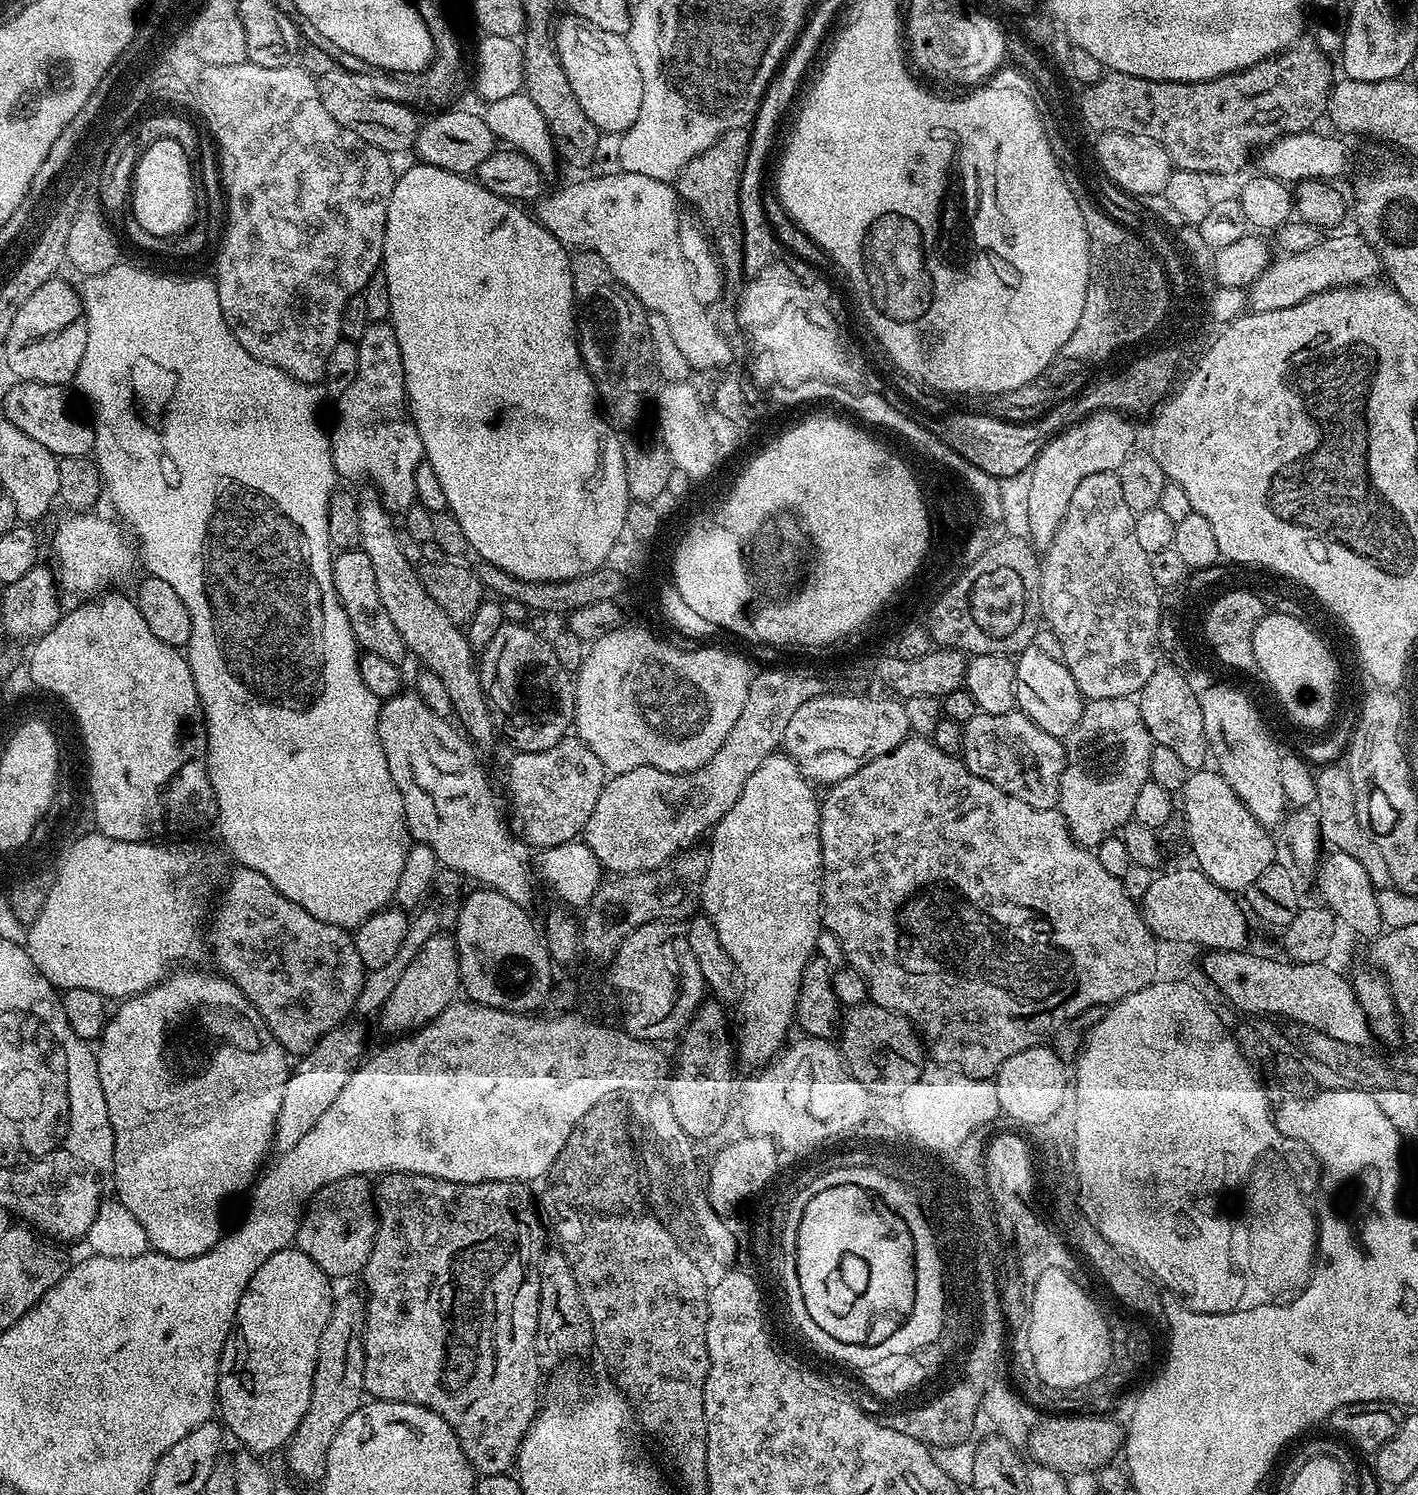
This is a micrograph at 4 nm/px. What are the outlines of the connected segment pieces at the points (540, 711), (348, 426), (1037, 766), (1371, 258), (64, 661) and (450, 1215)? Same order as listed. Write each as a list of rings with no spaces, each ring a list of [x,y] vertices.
[[[506,622],[490,638],[490,646],[479,653],[480,685],[488,695],[489,705],[498,721],[499,731],[505,736],[516,752],[537,752],[550,750],[558,741],[569,735],[576,718],[576,693],[573,689],[573,673],[562,668],[554,654],[551,643],[540,637],[524,624]]]
[[[372,322],[361,334],[356,344],[358,350],[358,378],[350,382],[346,394],[335,401],[336,425],[330,428],[332,457],[336,467],[336,475],[341,481],[360,480],[369,476],[373,480],[375,491],[379,492],[385,508],[393,514],[407,510],[411,504],[417,503],[414,474],[420,464],[425,463],[422,438],[412,421],[408,411],[408,391],[402,366],[402,350],[398,350],[398,334],[394,334],[391,323]]]
[[[1019,710],[1006,714],[986,714],[977,711],[964,729],[962,759],[978,778],[994,782],[1006,794],[1022,798],[1035,808],[1055,808],[1060,803],[1060,779],[1066,763],[1066,748],[1061,737],[1046,734]]]
[[[1328,234],[1321,244],[1312,244],[1309,248],[1300,248],[1297,252],[1292,252],[1289,256],[1277,255],[1275,260],[1268,264],[1262,274],[1252,283],[1252,287],[1247,289],[1246,300],[1253,312],[1265,312],[1266,310],[1286,310],[1290,306],[1298,306],[1306,298],[1314,294],[1322,294],[1331,288],[1350,288],[1353,284],[1367,284],[1377,279],[1376,275],[1381,275],[1382,265],[1380,256],[1370,246],[1370,242],[1359,234],[1353,236],[1336,236],[1340,234]]]
[[[104,590],[95,598],[85,599],[77,608],[63,613],[54,627],[45,636],[31,645],[32,657],[28,660],[28,672],[32,675],[32,684],[43,689],[53,688],[56,692],[68,696],[72,707],[79,713],[84,733],[88,736],[88,747],[92,753],[93,792],[96,804],[96,827],[103,836],[118,838],[122,842],[156,842],[168,838],[171,832],[192,832],[195,828],[204,828],[217,819],[216,795],[208,777],[208,731],[204,725],[204,707],[198,694],[198,686],[194,686],[194,674],[190,674],[188,657],[179,648],[166,646],[150,631],[150,626],[142,618],[135,599],[131,595],[123,596],[120,590]]]
[[[386,1172],[374,1188],[374,1203],[379,1212],[376,1244],[366,1262],[362,1279],[368,1291],[364,1305],[364,1390],[377,1400],[397,1400],[420,1404],[434,1410],[454,1430],[466,1458],[480,1476],[503,1476],[516,1463],[524,1435],[528,1433],[538,1409],[533,1405],[535,1388],[542,1383],[540,1357],[536,1350],[538,1306],[540,1305],[540,1257],[545,1251],[544,1232],[540,1229],[538,1204],[528,1193],[529,1185],[518,1180],[490,1182],[450,1182],[413,1172]]]

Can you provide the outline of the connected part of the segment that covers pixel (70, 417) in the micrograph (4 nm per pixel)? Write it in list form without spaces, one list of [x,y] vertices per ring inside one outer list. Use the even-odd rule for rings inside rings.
[[[42,382],[13,383],[13,388],[4,396],[4,408],[2,415],[22,434],[34,438],[34,442],[39,442],[46,446],[55,456],[88,456],[96,446],[96,430],[91,423],[84,421],[82,413],[76,409],[76,404],[72,401],[69,389],[63,384],[43,384]]]

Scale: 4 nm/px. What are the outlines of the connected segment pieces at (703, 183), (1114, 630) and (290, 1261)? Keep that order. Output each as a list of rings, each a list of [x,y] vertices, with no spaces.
[[[735,128],[718,138],[702,154],[693,158],[674,181],[679,199],[700,215],[703,231],[714,249],[723,273],[723,287],[730,290],[745,283],[743,268],[743,228],[739,217],[739,183],[748,154],[748,128]]]
[[[1103,472],[1102,474],[1090,474],[1090,478],[1082,478],[1082,483],[1070,494],[1070,506],[1066,506],[1066,514],[1049,542],[1046,551],[1042,556],[1042,567],[1040,569],[1040,610],[1047,627],[1051,628],[1054,634],[1062,642],[1062,660],[1074,674],[1074,682],[1078,682],[1078,690],[1084,696],[1085,701],[1101,700],[1102,698],[1129,698],[1135,697],[1150,682],[1150,674],[1161,663],[1162,653],[1160,651],[1160,596],[1162,590],[1154,582],[1151,573],[1151,556],[1146,550],[1142,550],[1141,544],[1134,531],[1136,525],[1136,513],[1126,506],[1126,498],[1122,494],[1122,482],[1116,472]]]
[[[295,1246],[270,1254],[270,1258],[266,1258],[266,1262],[258,1266],[254,1278],[250,1278],[250,1286],[246,1286],[238,1302],[234,1335],[226,1342],[224,1352],[220,1355],[216,1391],[218,1416],[223,1427],[231,1435],[233,1432],[244,1443],[241,1445],[247,1451],[257,1454],[276,1452],[279,1448],[281,1451],[292,1439],[294,1430],[298,1430],[310,1406],[310,1394],[314,1390],[318,1342],[322,1338],[322,1330],[326,1330],[326,1322],[332,1317],[332,1284],[328,1275]]]

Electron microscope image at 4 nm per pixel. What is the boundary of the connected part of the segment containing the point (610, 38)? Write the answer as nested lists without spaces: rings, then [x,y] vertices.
[[[565,14],[555,25],[554,43],[562,70],[566,70],[566,78],[570,78],[570,90],[574,90],[578,106],[586,110],[586,118],[590,118],[590,122],[594,122],[594,126],[604,134],[623,134],[632,128],[638,118],[638,110],[642,108],[642,74],[638,74],[638,62],[634,62],[627,39],[613,32],[598,30],[598,26],[586,22],[581,16]]]

